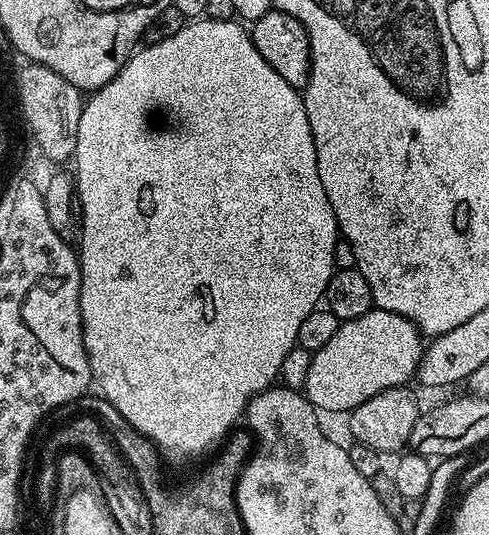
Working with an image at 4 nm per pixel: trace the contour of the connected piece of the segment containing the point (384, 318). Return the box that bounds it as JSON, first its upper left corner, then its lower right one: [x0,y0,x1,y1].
[304,309,424,412]

